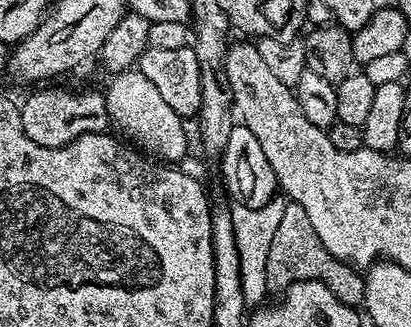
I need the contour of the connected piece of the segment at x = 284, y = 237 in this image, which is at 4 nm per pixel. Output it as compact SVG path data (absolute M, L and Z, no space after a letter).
M287 201L284 217L272 236L272 248L268 248L266 288L270 292L274 290L284 292L292 284L308 280L323 282L340 301L346 302L349 306L355 308L362 306L363 277L353 267L347 266L339 258L329 254L324 244L320 242L320 236L316 236L316 228L312 228L304 208L300 208L300 204Z

